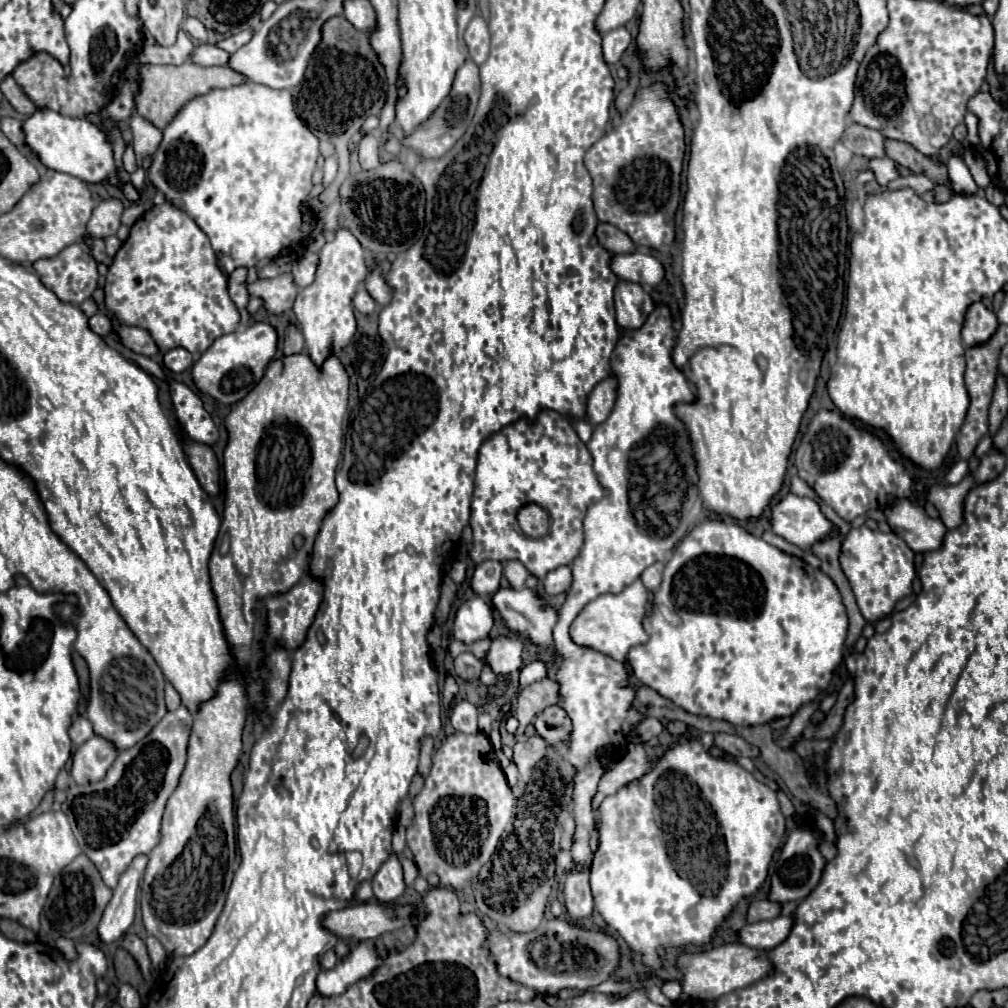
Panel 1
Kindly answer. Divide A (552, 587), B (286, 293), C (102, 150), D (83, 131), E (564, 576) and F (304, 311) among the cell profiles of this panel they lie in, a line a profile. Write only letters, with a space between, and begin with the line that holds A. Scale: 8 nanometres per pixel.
A E
B
C D
F

